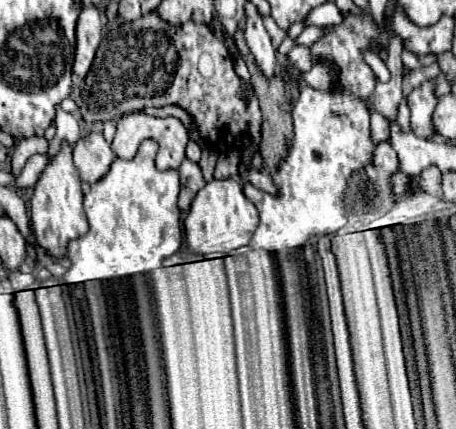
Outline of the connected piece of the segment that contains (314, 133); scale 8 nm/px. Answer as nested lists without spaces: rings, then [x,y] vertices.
[[[311,86],[301,90],[293,108],[295,136],[283,166],[275,174],[281,198],[257,190],[253,184],[243,186],[243,194],[255,204],[261,224],[253,234],[253,250],[277,252],[281,248],[301,248],[309,236],[331,234],[345,226],[343,192],[351,174],[371,162],[373,142],[369,132],[367,104],[347,94],[321,92]]]

